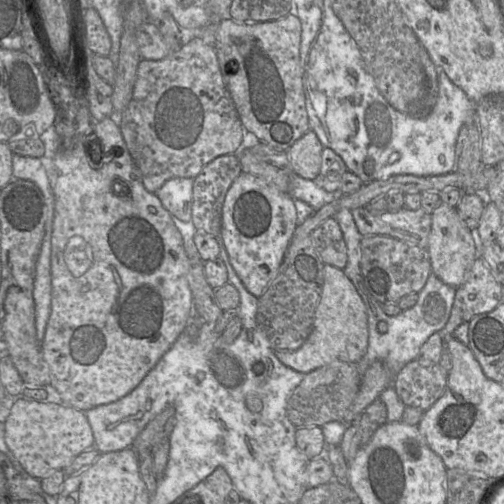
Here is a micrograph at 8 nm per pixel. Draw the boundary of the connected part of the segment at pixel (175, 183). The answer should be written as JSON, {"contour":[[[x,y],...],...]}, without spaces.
{"contour":[[[172,178],[154,194],[173,218],[189,222],[191,221],[192,193],[192,178]]]}

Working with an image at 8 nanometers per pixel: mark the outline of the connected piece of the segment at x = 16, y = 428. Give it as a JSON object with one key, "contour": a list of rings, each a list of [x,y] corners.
{"contour":[[[19,397],[5,421],[5,443],[29,475],[42,479],[53,471],[64,470],[83,451],[95,448],[84,412],[72,406]]]}

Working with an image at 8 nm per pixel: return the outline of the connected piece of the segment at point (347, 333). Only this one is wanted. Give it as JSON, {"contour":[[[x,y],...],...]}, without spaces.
{"contour":[[[331,265],[323,267],[324,282],[315,310],[313,327],[306,341],[294,351],[275,351],[285,366],[307,374],[334,361],[357,363],[368,347],[368,320],[366,307],[351,280],[342,269]]]}

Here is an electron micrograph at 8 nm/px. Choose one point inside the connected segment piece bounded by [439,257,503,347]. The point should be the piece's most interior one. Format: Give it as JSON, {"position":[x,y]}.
{"position":[480,293]}

